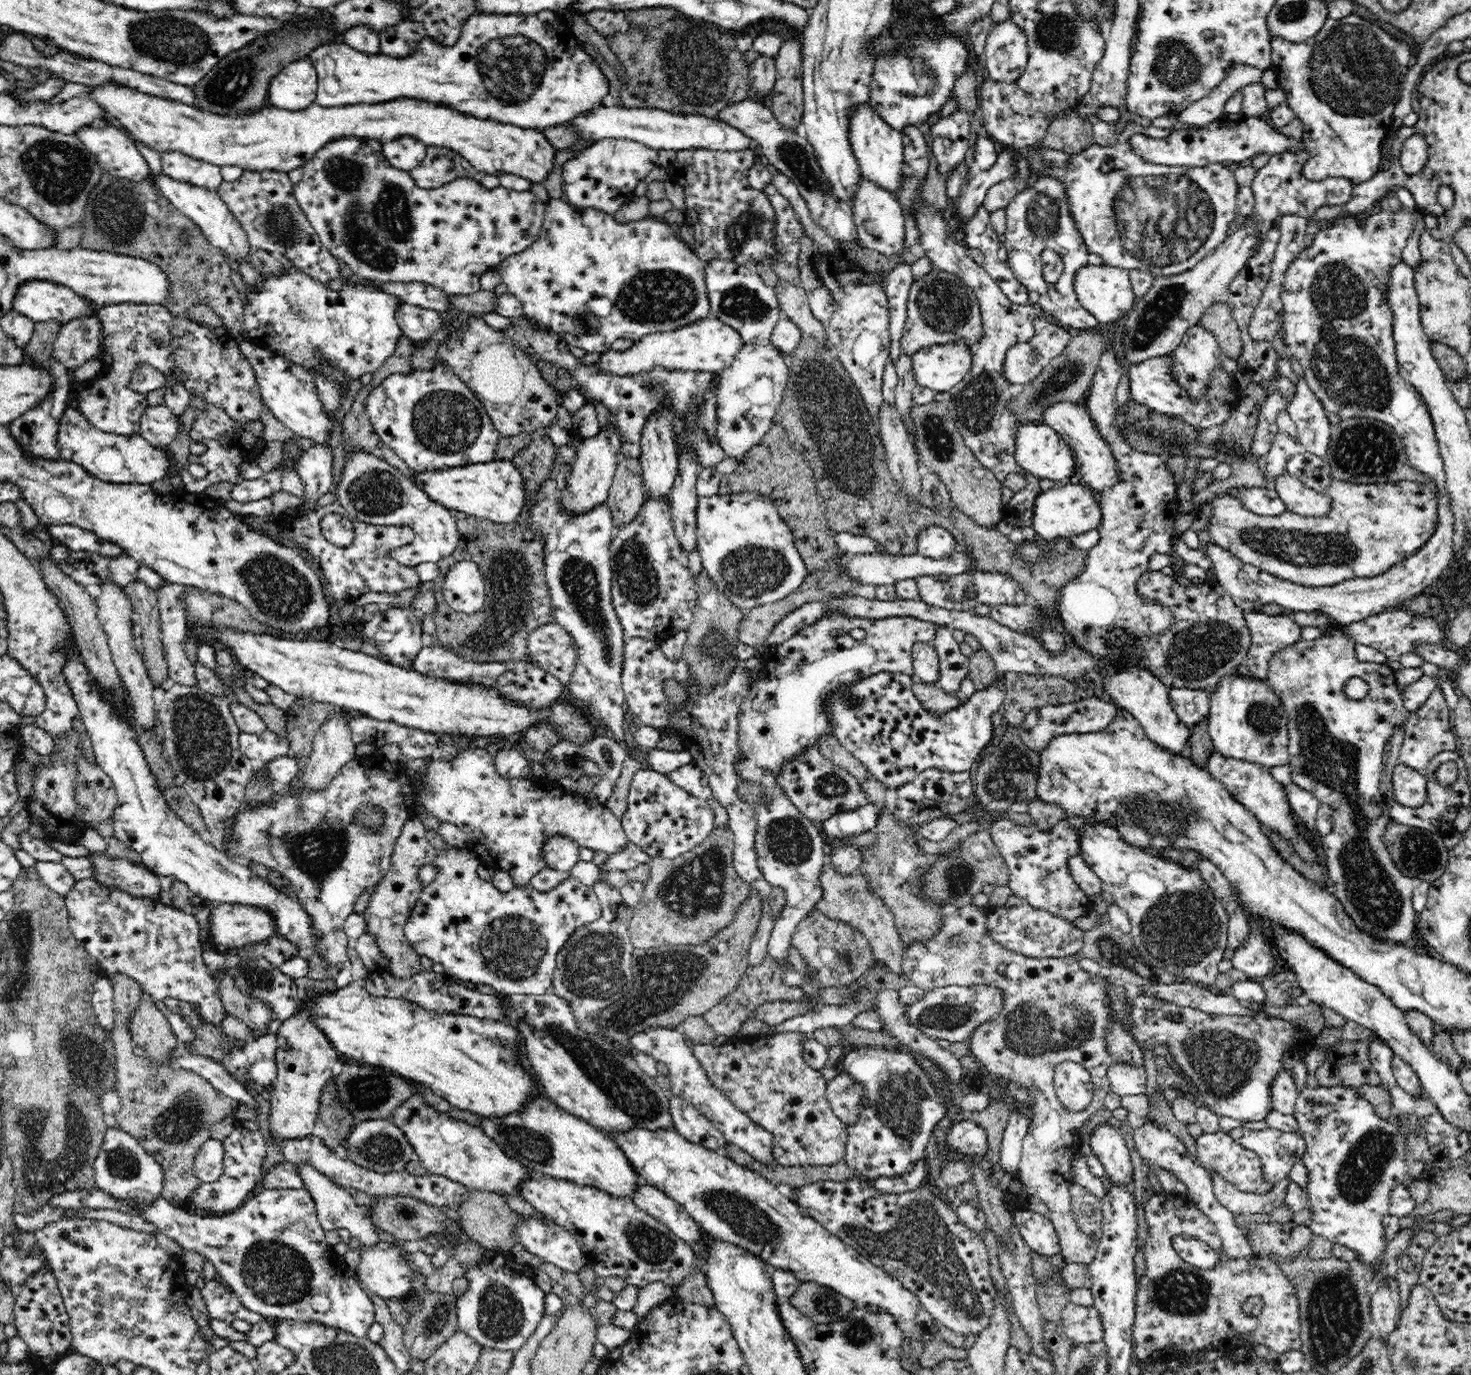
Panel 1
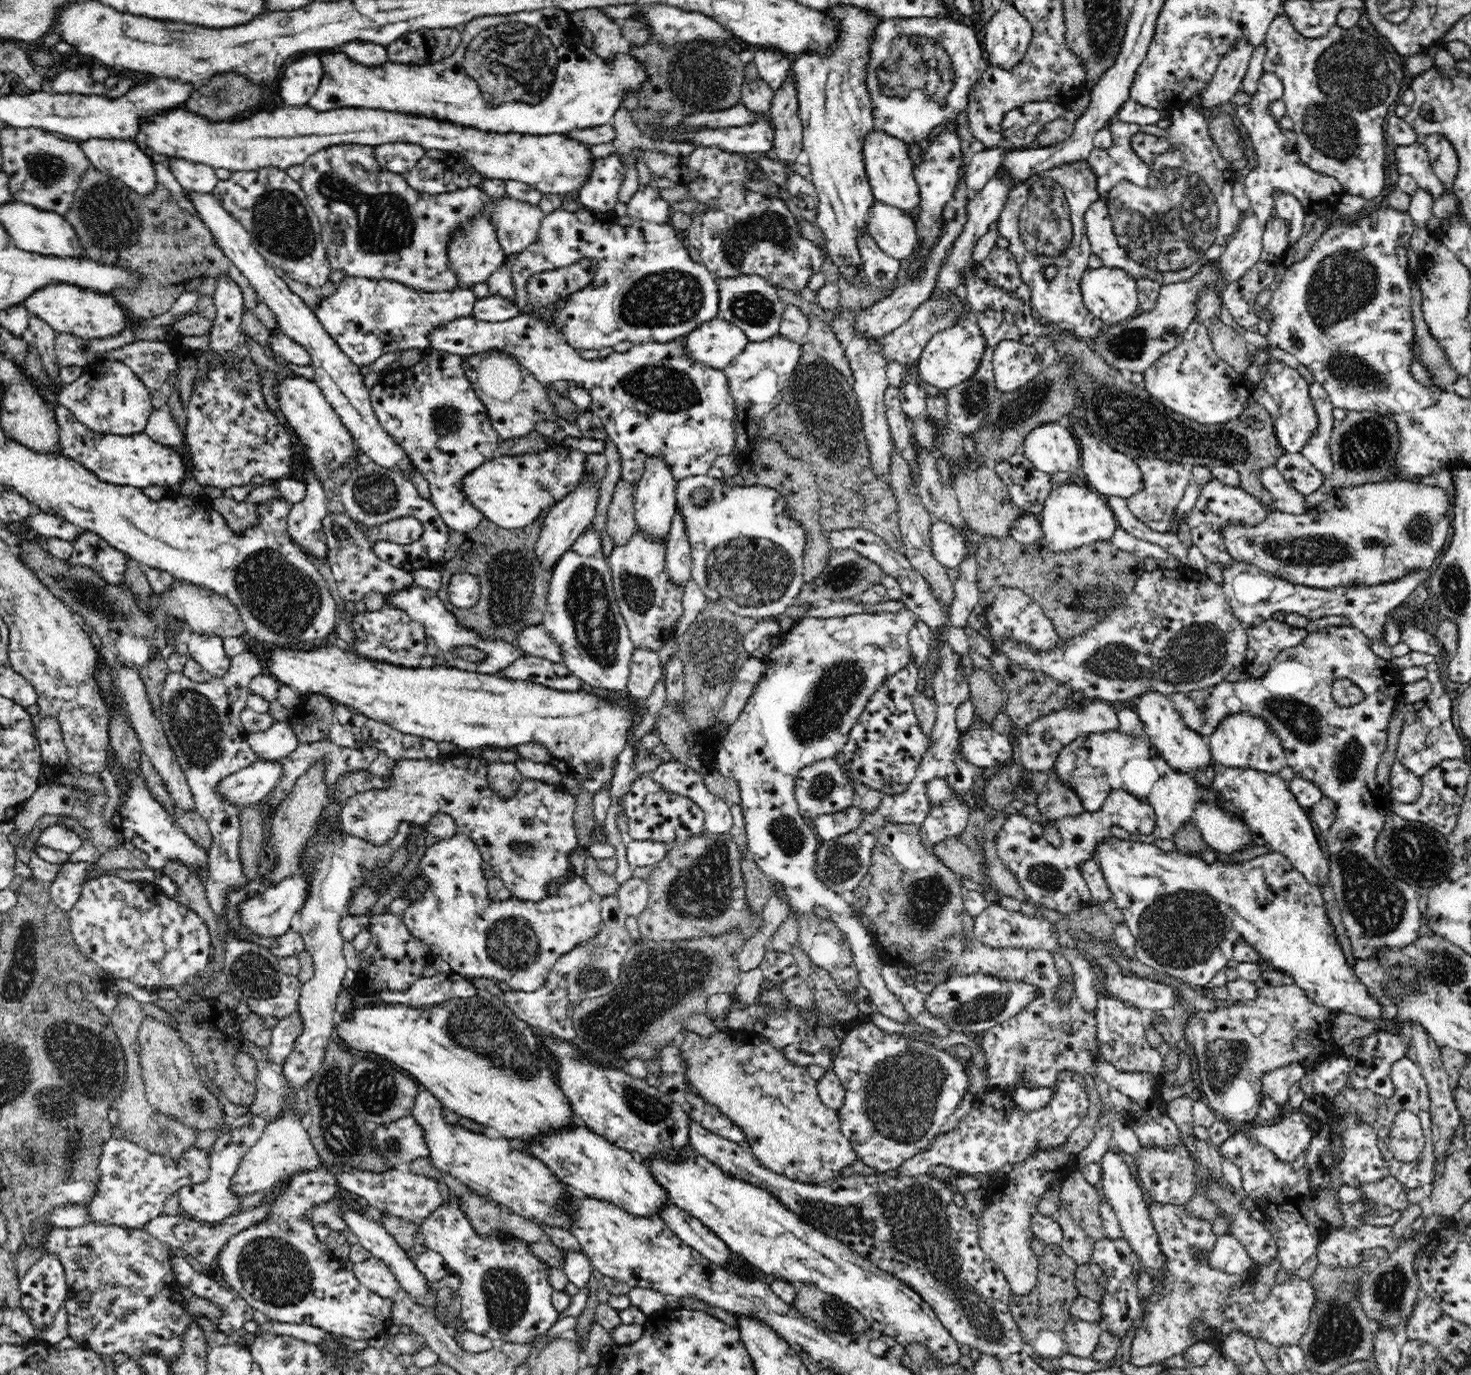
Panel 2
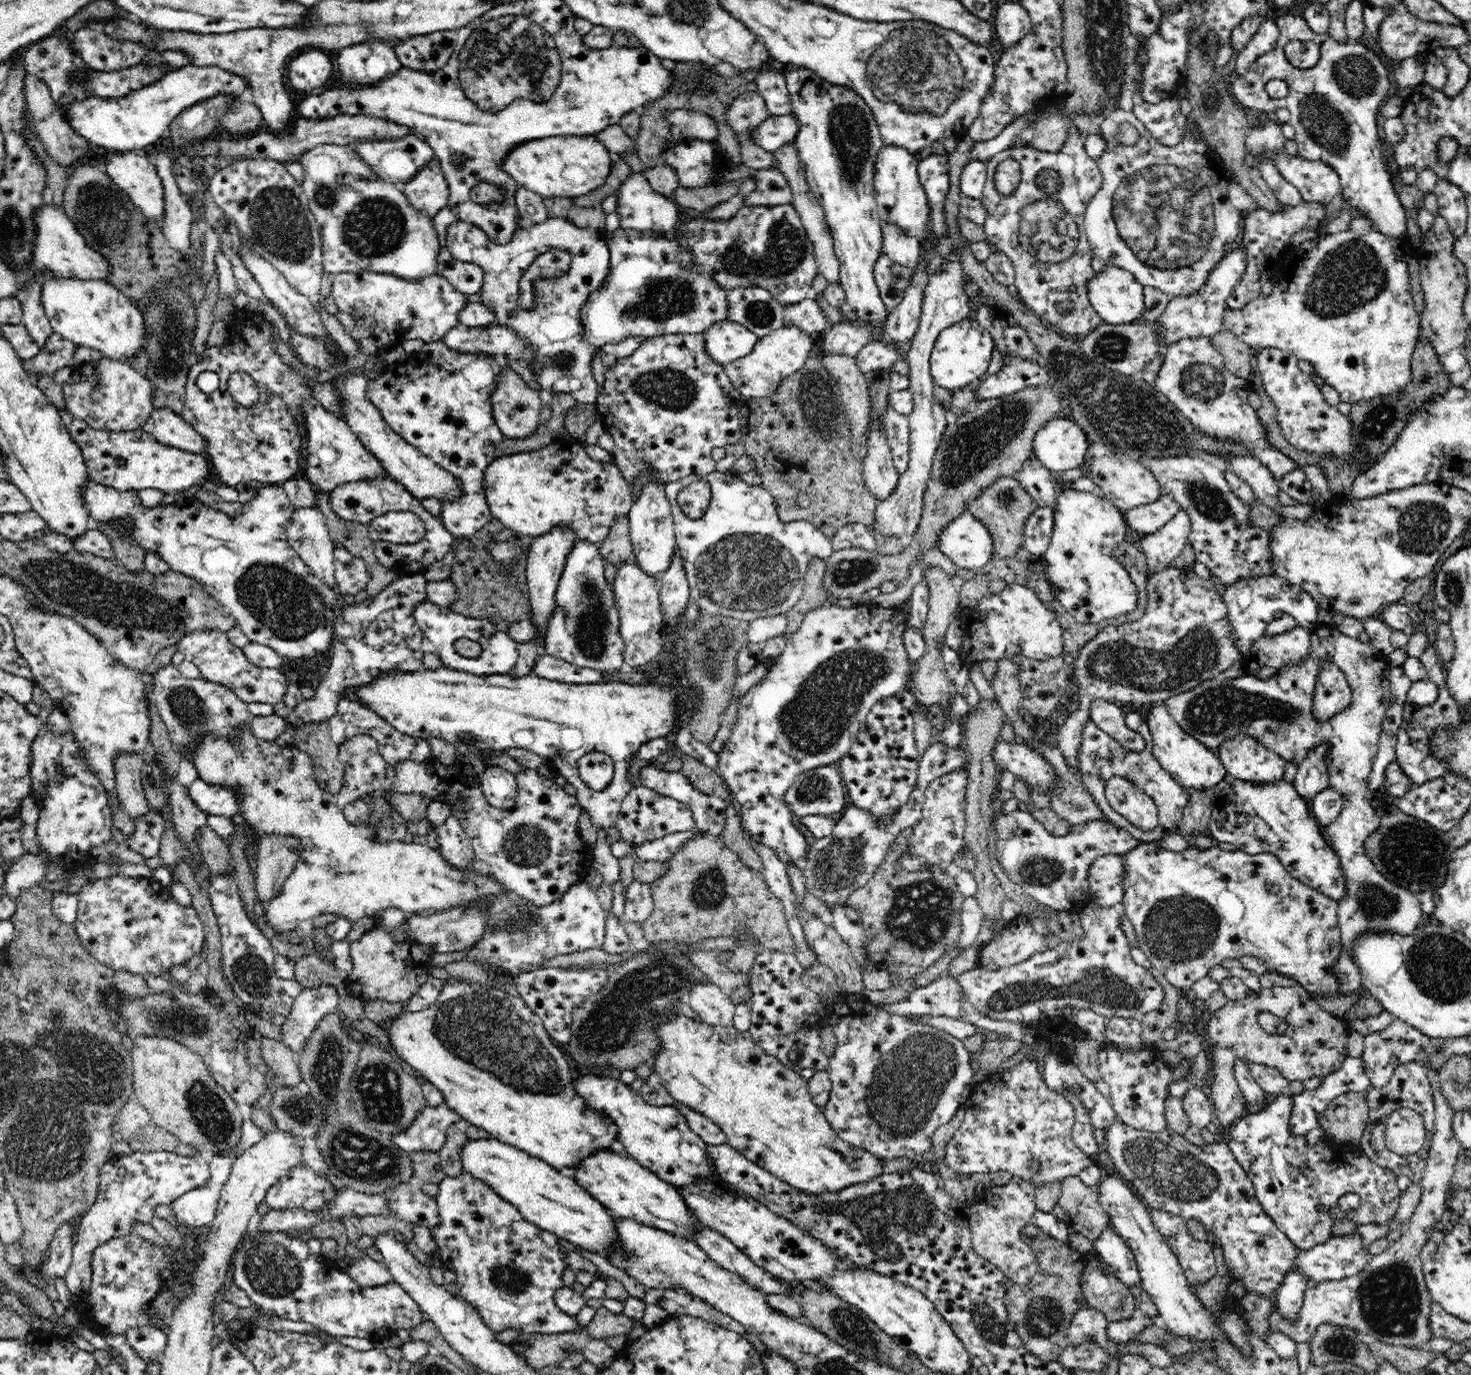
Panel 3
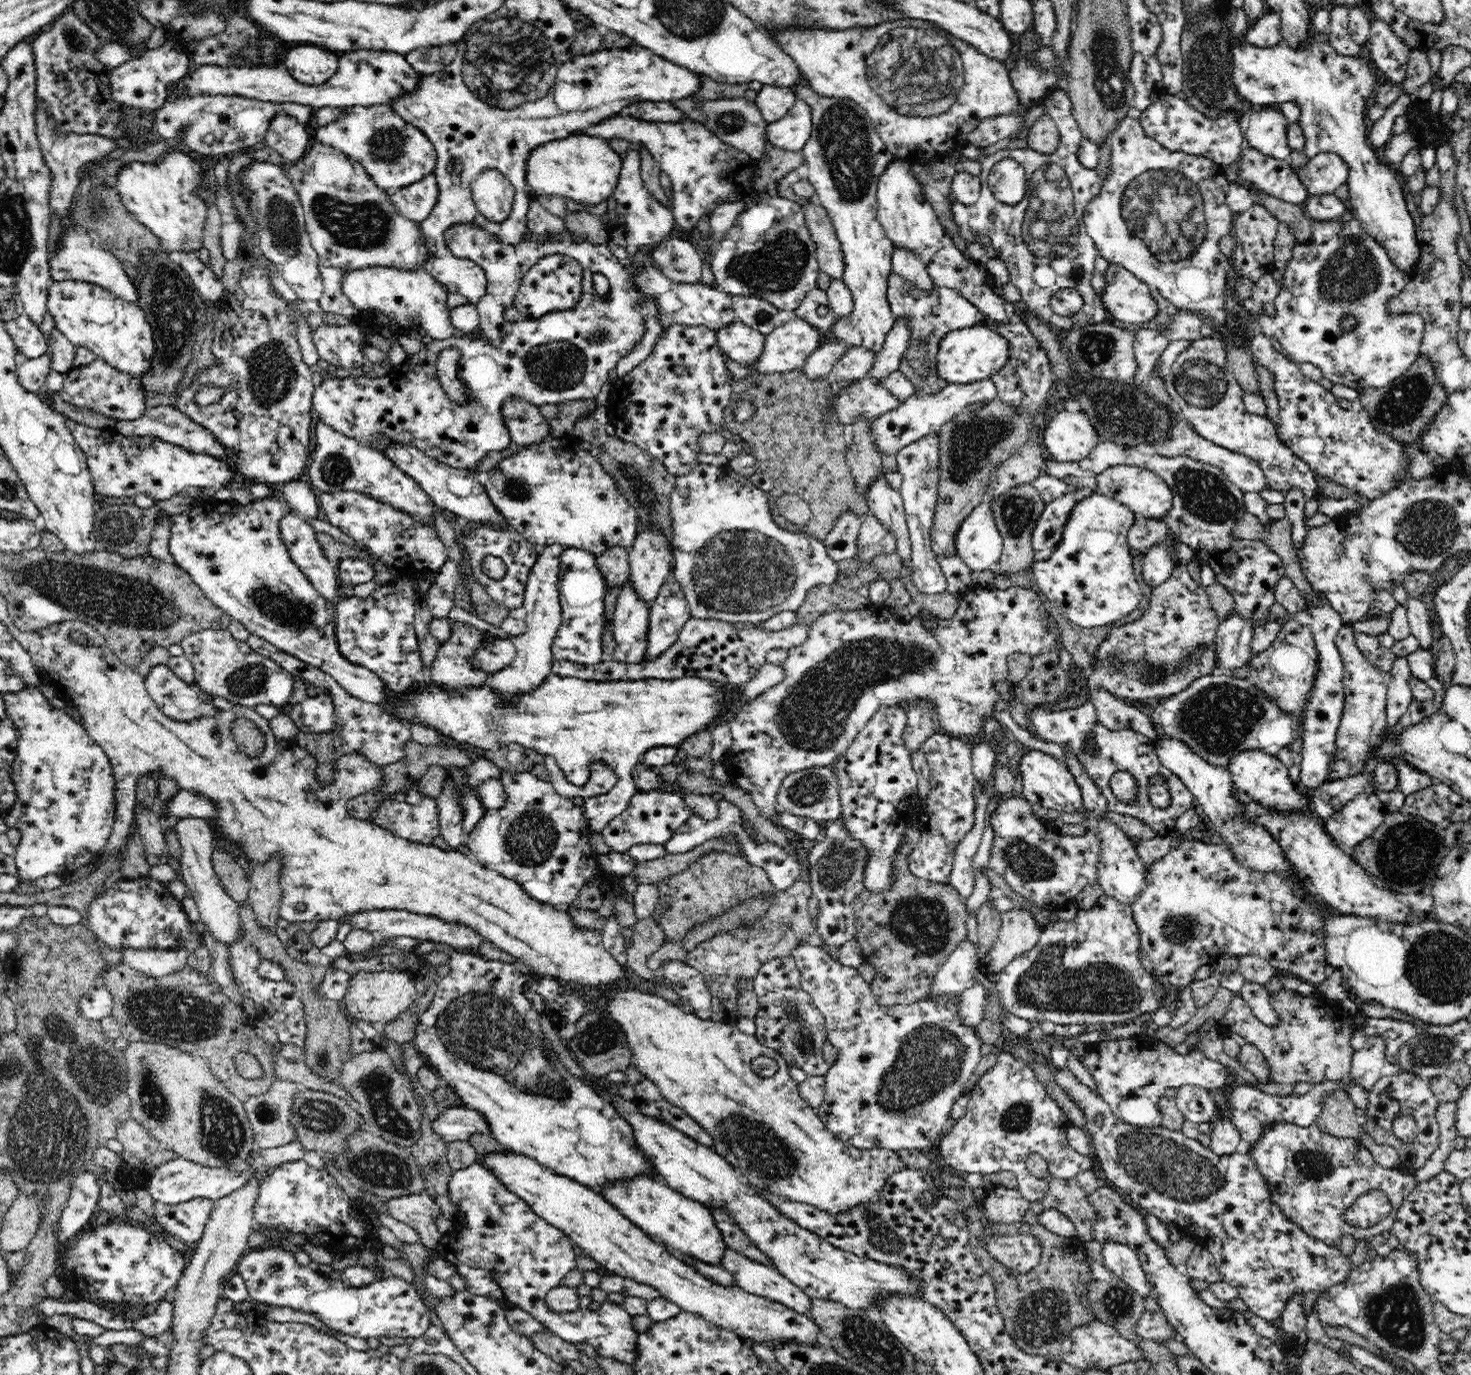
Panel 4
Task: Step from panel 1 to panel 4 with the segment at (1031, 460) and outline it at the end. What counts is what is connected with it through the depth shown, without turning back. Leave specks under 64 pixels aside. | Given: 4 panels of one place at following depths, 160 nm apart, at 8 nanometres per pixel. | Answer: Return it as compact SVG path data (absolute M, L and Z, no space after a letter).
M1060 408L1042 430L1045 455L1058 462L1084 460L1101 441L1101 436L1088 420L1082 411L1067 412Z

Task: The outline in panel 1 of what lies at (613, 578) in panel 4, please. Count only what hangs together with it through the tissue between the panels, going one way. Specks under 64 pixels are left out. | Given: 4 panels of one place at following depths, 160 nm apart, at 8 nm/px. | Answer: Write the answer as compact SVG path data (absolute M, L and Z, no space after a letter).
M621 455L609 488L608 498L605 501L612 511L615 531L631 523L644 502L646 500L642 463L639 459Z

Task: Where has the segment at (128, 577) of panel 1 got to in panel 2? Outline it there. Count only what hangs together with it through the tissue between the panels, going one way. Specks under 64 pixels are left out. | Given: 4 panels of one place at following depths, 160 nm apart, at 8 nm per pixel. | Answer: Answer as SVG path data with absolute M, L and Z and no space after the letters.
M82 529L72 544L72 554L66 560L68 564L94 568L108 584L124 582L124 573L128 568L128 556L125 553L112 548L103 538L89 530Z

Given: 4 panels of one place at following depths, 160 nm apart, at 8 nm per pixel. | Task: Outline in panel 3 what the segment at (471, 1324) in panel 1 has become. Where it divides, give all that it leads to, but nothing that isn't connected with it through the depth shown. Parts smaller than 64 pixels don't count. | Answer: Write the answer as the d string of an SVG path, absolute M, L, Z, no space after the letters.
M462 1172L460 1176L446 1176L439 1184L439 1191L435 1199L437 1200L437 1207L439 1208L440 1224L438 1224L436 1228L431 1229L432 1237L434 1237L437 1246L434 1254L436 1254L436 1258L440 1259L442 1266L455 1272L456 1280L454 1283L459 1288L459 1295L464 1300L474 1305L479 1315L483 1317L483 1320L486 1321L497 1334L502 1335L502 1330L506 1330L506 1328L515 1328L518 1332L522 1333L542 1334L560 1334L564 1331L576 1332L583 1328L578 1326L575 1317L571 1317L567 1313L562 1312L556 1306L554 1300L556 1290L564 1286L562 1282L562 1272L569 1267L565 1259L566 1249L558 1243L560 1238L557 1238L548 1231L538 1228L538 1226L532 1224L532 1222L526 1221L515 1205L510 1204L506 1200L502 1200L484 1181L478 1180L468 1172Z

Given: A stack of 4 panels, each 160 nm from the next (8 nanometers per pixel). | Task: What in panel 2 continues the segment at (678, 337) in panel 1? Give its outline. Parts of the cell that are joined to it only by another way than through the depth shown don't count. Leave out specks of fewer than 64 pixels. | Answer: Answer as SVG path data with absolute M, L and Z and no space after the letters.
M716 316L683 337L687 353L694 360L723 370L749 343L742 328Z

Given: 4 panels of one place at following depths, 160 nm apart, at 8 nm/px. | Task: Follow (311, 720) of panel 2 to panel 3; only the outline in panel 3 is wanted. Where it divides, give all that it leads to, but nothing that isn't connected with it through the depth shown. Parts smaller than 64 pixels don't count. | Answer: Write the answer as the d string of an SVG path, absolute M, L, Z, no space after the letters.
M320 721L317 723L302 723L295 727L294 743L295 748L306 752L313 759L313 777L316 783L326 792L337 793L343 785L344 763L340 759L339 744L331 740L329 734L329 721Z

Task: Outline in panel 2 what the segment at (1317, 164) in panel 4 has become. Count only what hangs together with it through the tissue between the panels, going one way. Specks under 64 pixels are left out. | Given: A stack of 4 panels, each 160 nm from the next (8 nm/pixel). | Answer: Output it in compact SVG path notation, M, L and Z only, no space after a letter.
M1264 71L1258 82L1256 94L1251 97L1248 104L1240 109L1241 121L1248 129L1250 140L1258 155L1258 166L1247 176L1241 178L1250 207L1243 211L1238 230L1233 234L1233 239L1226 245L1223 254L1217 260L1219 262L1217 268L1221 270L1224 286L1206 284L1202 288L1202 294L1196 300L1196 316L1194 316L1193 322L1204 324L1206 320L1212 322L1216 317L1219 319L1225 286L1245 276L1246 272L1250 271L1260 261L1266 220L1270 216L1275 216L1273 193L1282 191L1282 193L1293 195L1303 204L1307 213L1317 215L1324 212L1333 212L1335 206L1340 202L1340 198L1346 194L1337 178L1316 173L1302 163L1295 146L1284 137L1278 121L1271 116L1269 111L1269 104L1282 98L1283 82L1276 74Z

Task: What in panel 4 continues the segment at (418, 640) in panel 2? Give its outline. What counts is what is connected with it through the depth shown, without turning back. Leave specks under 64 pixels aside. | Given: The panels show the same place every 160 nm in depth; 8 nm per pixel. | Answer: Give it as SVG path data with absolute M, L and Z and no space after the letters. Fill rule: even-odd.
M390 582L384 587L375 586L374 591L365 599L355 595L339 597L335 601L336 640L340 654L350 660L354 665L363 665L372 670L389 690L404 693L415 682L416 674L423 668L420 658L418 638L414 629L416 620L416 604L421 604L423 599L412 586L403 585L401 582ZM320 691L315 697L308 697L298 704L291 705L289 715L302 732L330 732L334 724L332 697Z

